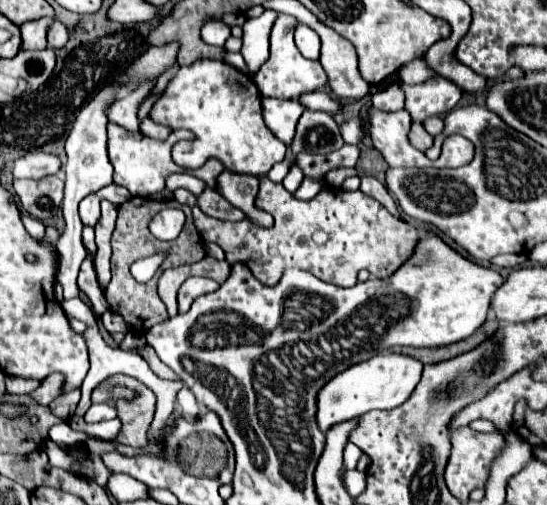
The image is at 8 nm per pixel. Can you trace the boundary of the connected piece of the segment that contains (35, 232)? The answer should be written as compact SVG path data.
M20 210L20 218L22 218L22 222L24 222L24 226L26 226L26 230L28 230L28 234L32 234L34 238L40 238L40 236L44 236L44 224L40 222L40 220L36 220L36 218L30 218L24 210Z

